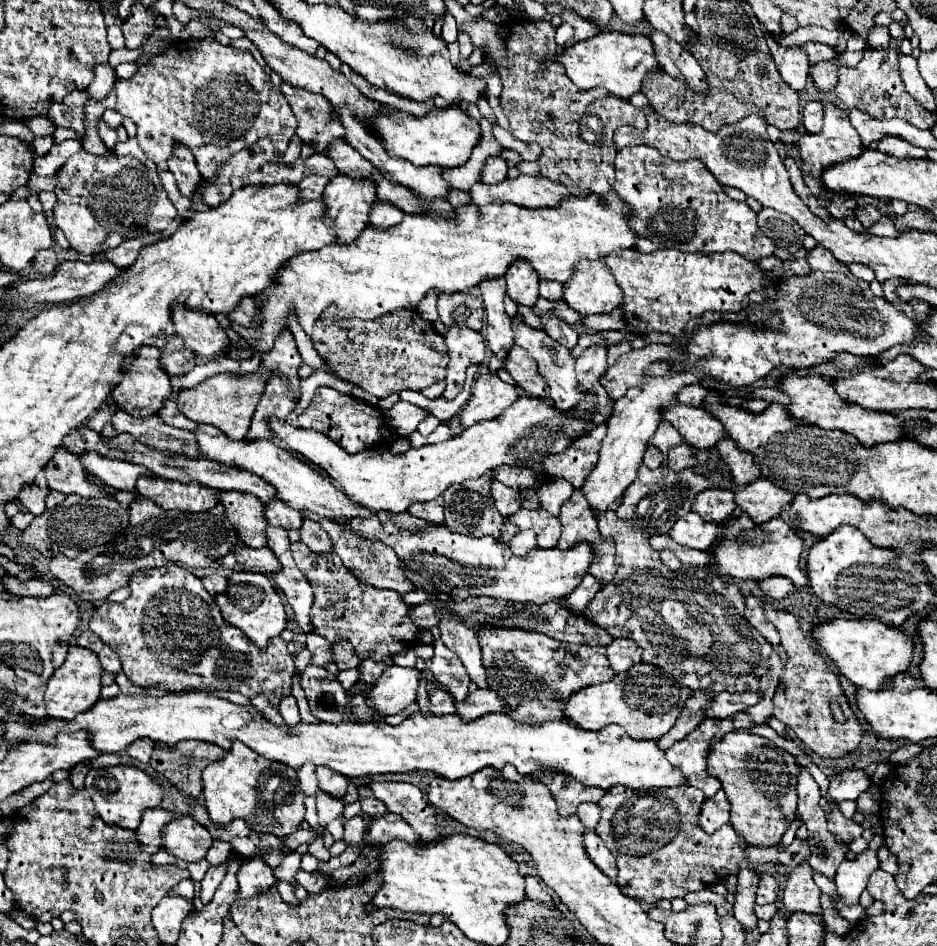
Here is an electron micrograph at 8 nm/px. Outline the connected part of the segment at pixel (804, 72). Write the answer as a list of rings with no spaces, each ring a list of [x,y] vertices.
[[[766,34],[766,42],[768,48],[772,52],[772,58],[776,60],[778,72],[782,74],[782,78],[794,88],[794,90],[802,90],[808,82],[808,56],[802,50],[802,46],[782,46],[774,34]]]

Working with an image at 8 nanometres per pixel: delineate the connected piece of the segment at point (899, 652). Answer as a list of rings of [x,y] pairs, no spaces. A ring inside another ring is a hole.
[[[872,618],[862,620],[832,620],[814,628],[814,636],[830,660],[840,668],[840,672],[856,686],[868,690],[880,690],[888,686],[888,680],[900,672],[906,672],[914,646],[912,638],[896,626],[886,626]]]

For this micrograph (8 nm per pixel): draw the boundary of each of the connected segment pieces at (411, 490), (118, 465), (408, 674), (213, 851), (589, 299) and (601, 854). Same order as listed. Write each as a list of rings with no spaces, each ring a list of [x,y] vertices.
[[[590,346],[576,358],[576,376],[580,380],[580,386],[584,388],[584,398],[580,406],[572,412],[560,412],[540,398],[524,396],[508,406],[506,412],[500,414],[496,420],[474,424],[446,442],[410,448],[404,454],[392,454],[390,450],[380,448],[368,448],[356,454],[348,454],[328,436],[316,430],[292,428],[276,418],[270,420],[270,428],[274,436],[282,440],[292,452],[298,452],[306,460],[320,466],[346,492],[352,502],[376,512],[390,510],[398,514],[406,512],[408,506],[414,502],[434,500],[436,496],[444,494],[444,490],[452,484],[460,484],[468,478],[480,478],[484,472],[494,470],[502,464],[524,468],[532,466],[534,462],[542,462],[542,458],[548,454],[566,452],[572,444],[572,438],[580,436],[586,424],[600,426],[610,418],[614,402],[606,396],[600,384],[606,368],[608,364],[604,346]]]
[[[86,452],[78,456],[80,464],[94,472],[104,484],[116,488],[116,490],[134,490],[136,480],[142,476],[154,476],[148,468],[138,464],[128,464],[122,460],[108,460],[104,456],[98,456],[96,452]]]
[[[390,666],[376,684],[366,692],[366,684],[358,680],[350,690],[346,690],[346,696],[362,694],[368,700],[368,706],[374,708],[378,716],[392,716],[402,712],[406,706],[414,704],[416,690],[418,690],[418,676],[420,672],[416,668],[402,668],[402,666]]]
[[[216,838],[216,840],[212,840],[212,846],[210,846],[210,850],[208,850],[206,860],[210,862],[210,866],[220,866],[220,864],[226,862],[226,858],[228,858],[230,852],[232,852],[230,844]]]
[[[580,260],[576,276],[564,284],[562,300],[578,314],[604,314],[622,304],[622,290],[604,260]]]
[[[586,830],[584,834],[584,846],[586,846],[586,852],[588,856],[592,858],[592,862],[614,882],[616,882],[616,860],[612,856],[612,852],[608,852],[608,848],[604,846],[604,842],[598,838],[596,832],[592,830]]]

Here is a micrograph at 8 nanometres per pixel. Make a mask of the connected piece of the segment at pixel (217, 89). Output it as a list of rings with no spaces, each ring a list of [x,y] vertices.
[[[204,38],[200,44],[188,42],[184,48],[182,44],[178,48],[170,46],[162,54],[154,56],[152,62],[140,66],[130,80],[120,80],[118,84],[120,90],[116,94],[114,110],[122,116],[128,116],[136,124],[136,140],[146,152],[146,158],[154,164],[166,162],[172,156],[174,142],[178,140],[194,150],[198,172],[204,180],[210,180],[214,176],[214,170],[218,170],[224,160],[264,136],[272,140],[282,156],[288,148],[290,138],[296,134],[296,118],[288,100],[284,100],[284,94],[270,82],[270,76],[262,70],[254,56],[248,50],[222,46],[214,38]]]

